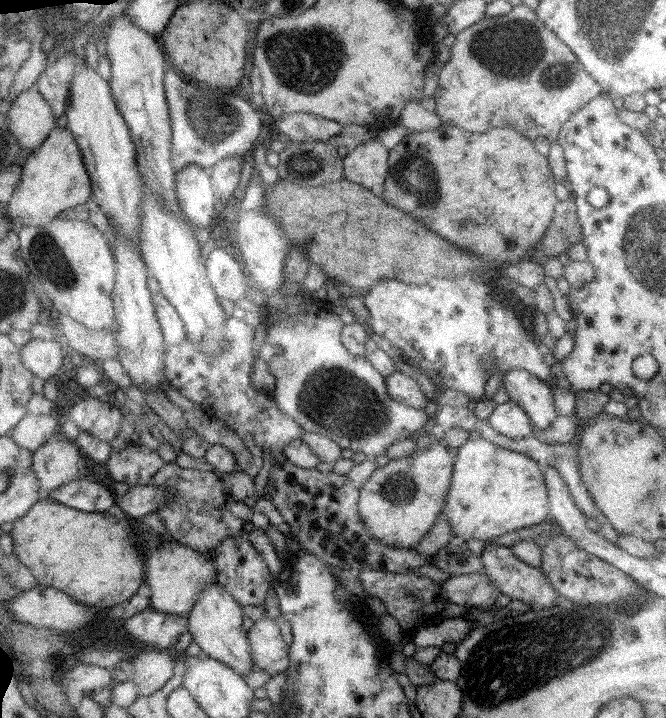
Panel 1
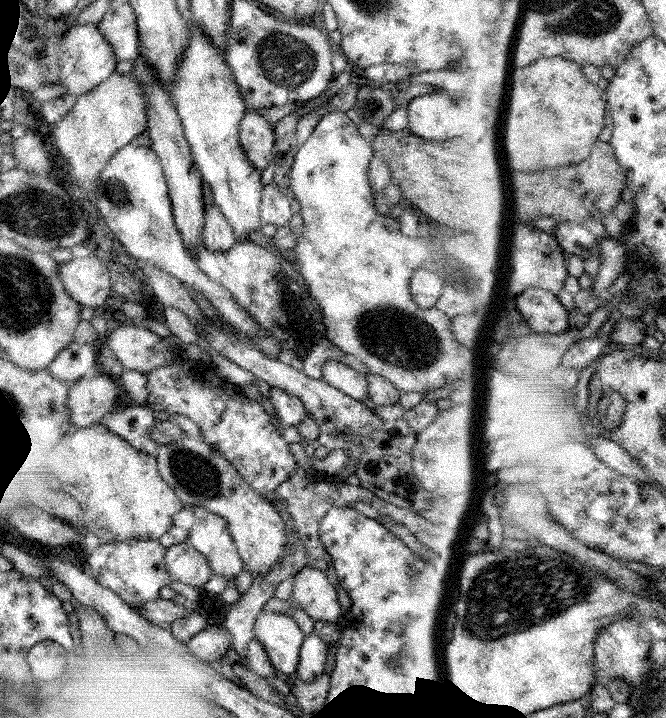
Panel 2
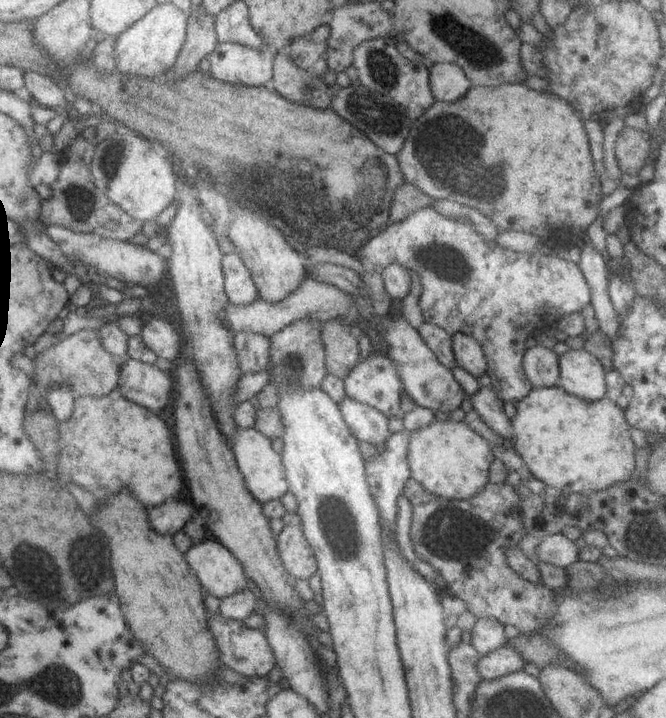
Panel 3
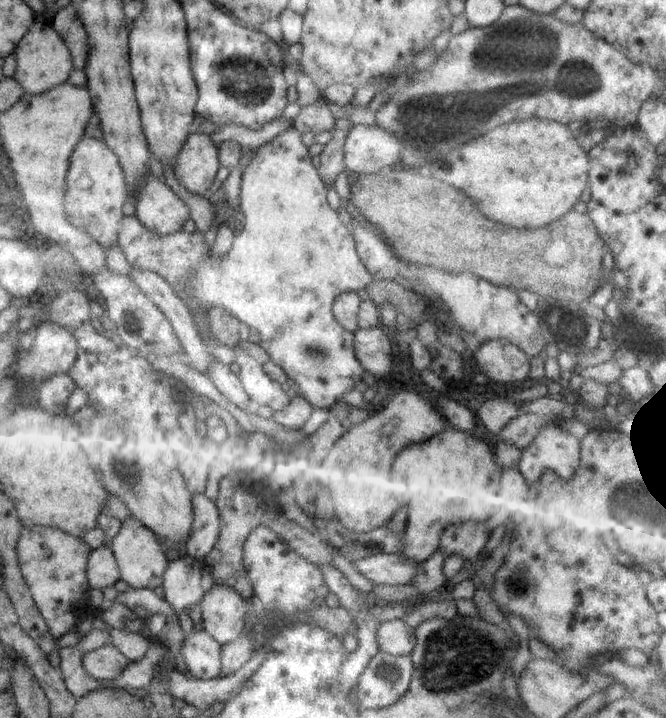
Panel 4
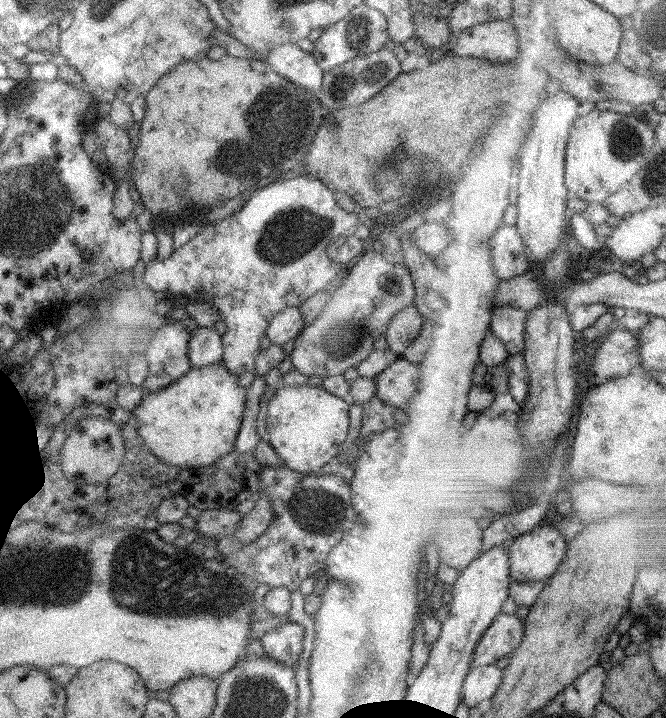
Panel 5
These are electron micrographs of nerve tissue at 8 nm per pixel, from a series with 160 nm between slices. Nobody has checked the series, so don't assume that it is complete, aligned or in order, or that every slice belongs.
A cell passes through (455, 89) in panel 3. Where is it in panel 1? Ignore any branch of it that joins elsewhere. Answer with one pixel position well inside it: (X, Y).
(368, 166)

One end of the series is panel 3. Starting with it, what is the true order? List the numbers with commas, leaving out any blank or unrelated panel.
3, 5, 1, 2, 4

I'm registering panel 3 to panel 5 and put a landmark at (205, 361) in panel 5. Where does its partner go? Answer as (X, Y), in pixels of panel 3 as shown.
(540, 381)

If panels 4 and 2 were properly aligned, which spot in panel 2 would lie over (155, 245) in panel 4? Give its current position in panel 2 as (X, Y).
(208, 241)

